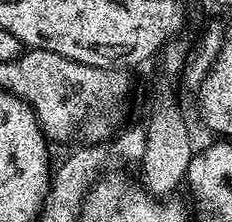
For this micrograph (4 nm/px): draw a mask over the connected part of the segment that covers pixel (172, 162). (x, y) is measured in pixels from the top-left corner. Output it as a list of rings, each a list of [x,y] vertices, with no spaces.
[[[163,82],[151,94],[151,115],[145,121],[145,156],[141,160],[143,166],[142,189],[156,200],[166,199],[178,186],[184,185],[187,169],[191,163],[193,147],[191,147],[191,130],[175,103],[175,90],[169,83]]]

